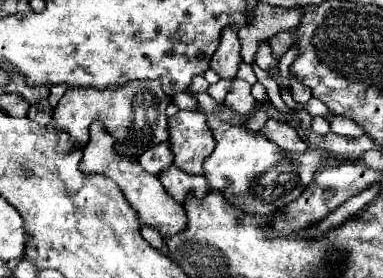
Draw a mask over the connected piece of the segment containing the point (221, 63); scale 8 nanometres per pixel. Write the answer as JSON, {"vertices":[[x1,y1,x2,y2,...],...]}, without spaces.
{"vertices":[[228,28,222,32,222,40,218,50,214,52,210,60,210,68,224,80,232,80,238,72,242,58,240,58,240,42,234,28]]}

